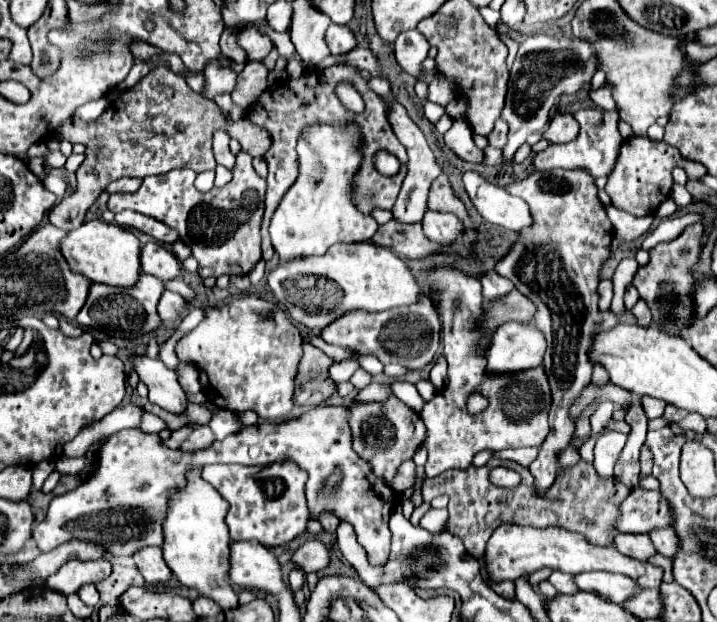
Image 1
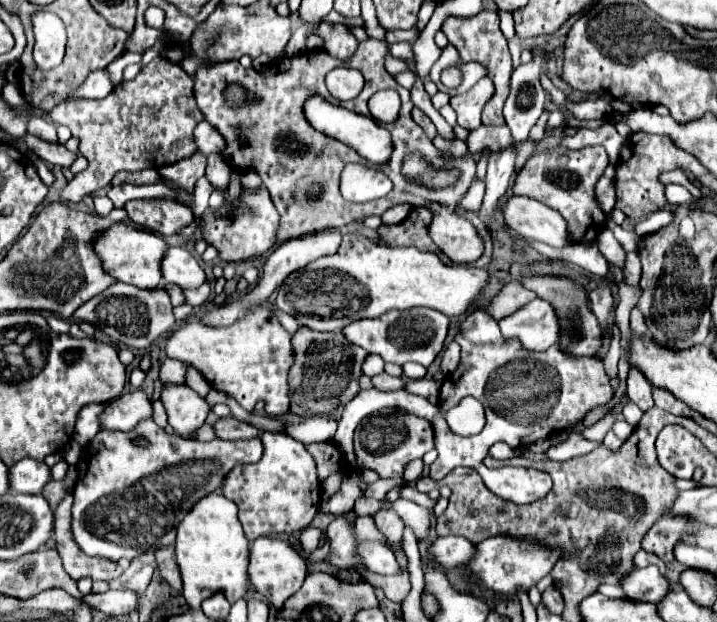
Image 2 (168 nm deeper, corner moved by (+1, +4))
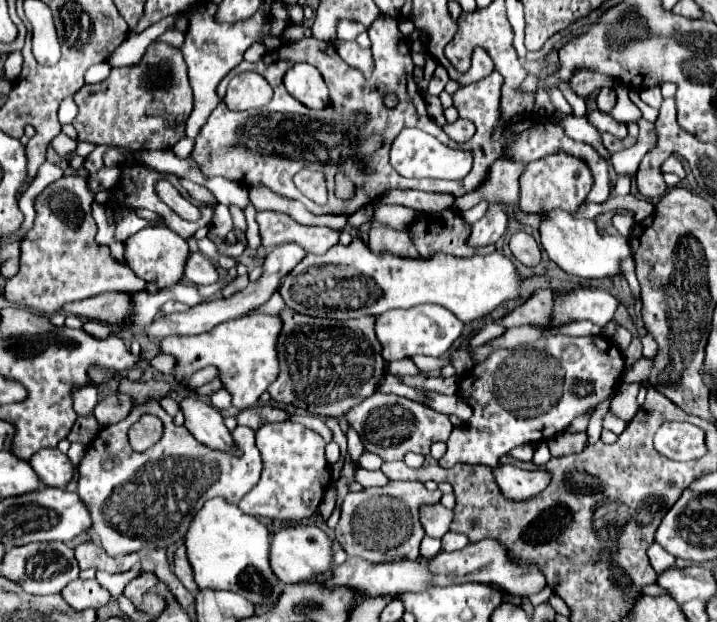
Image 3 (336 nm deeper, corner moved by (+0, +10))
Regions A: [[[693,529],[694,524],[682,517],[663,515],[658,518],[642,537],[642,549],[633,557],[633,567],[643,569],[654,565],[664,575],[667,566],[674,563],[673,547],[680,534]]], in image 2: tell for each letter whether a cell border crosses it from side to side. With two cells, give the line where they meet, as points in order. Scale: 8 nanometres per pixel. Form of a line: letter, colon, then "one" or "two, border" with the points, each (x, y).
A: two, border (641, 549), (658, 556), (667, 565)

